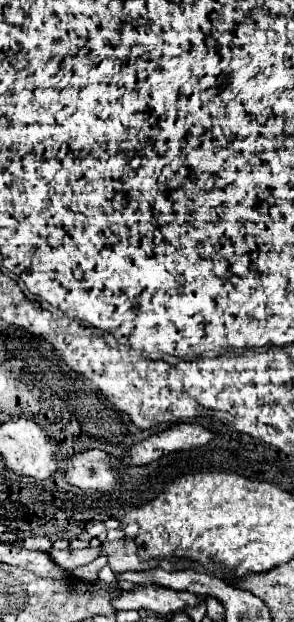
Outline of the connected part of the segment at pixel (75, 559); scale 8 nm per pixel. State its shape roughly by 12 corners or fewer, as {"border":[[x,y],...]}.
{"border":[[100,547],[50,549],[52,559],[66,571],[88,565]]}

